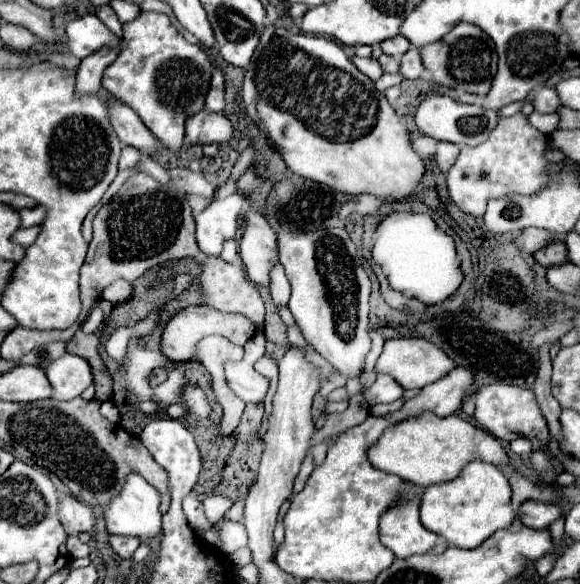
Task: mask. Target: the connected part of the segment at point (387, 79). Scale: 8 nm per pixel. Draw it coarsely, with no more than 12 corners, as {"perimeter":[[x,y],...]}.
{"perimeter":[[384,73],[376,81],[378,91],[400,85],[402,77],[398,73]]}

